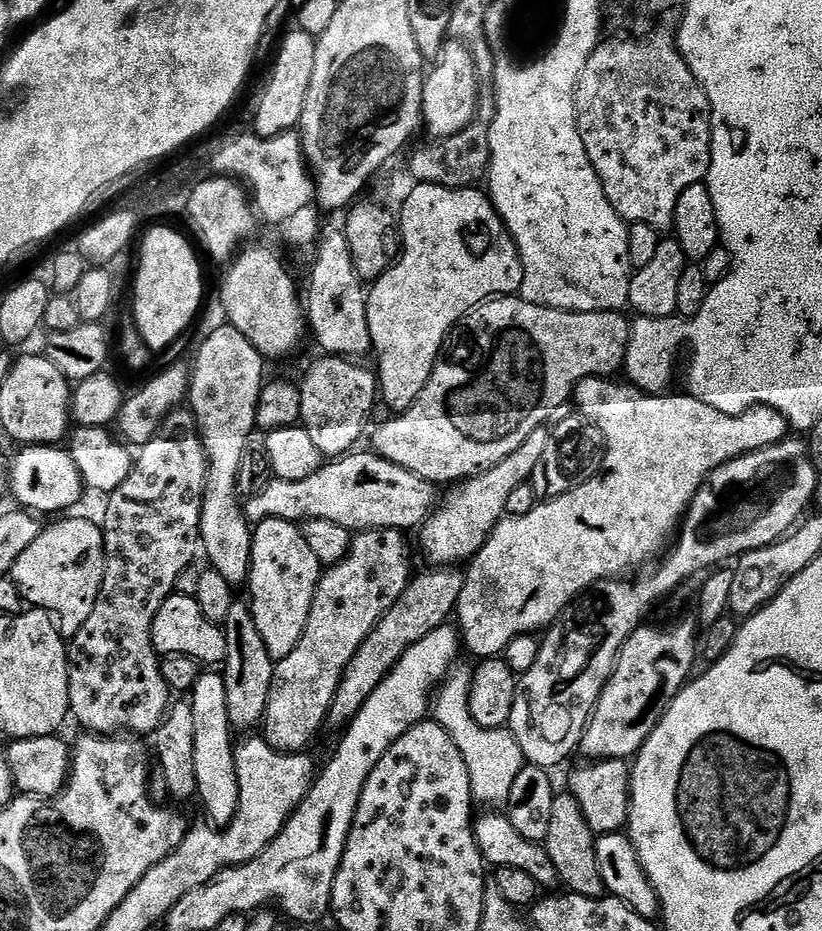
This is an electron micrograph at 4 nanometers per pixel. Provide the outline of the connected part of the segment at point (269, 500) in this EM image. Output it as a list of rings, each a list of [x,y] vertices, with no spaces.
[[[356,450],[344,457],[321,465],[320,469],[301,482],[286,482],[274,478],[267,484],[266,490],[249,497],[244,504],[246,519],[257,524],[264,519],[290,521],[298,524],[309,520],[335,522],[353,532],[372,531],[374,529],[394,529],[410,532],[410,529],[421,527],[435,511],[437,489],[428,480],[419,478],[412,471],[398,466],[396,463],[383,459],[375,452]]]

